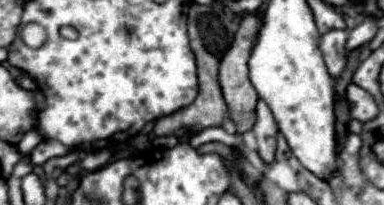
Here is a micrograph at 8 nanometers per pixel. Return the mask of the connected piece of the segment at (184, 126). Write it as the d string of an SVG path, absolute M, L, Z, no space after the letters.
M192 23L192 29L190 29L190 47L192 47L192 51L196 55L196 63L198 63L200 93L198 93L198 97L194 99L192 105L182 107L176 113L166 115L166 117L162 117L162 119L156 121L154 133L158 137L164 137L164 135L180 135L180 131L202 131L202 129L208 129L208 127L218 127L218 125L222 125L222 121L226 117L226 101L222 97L222 87L220 87L220 81L218 81L218 65L220 65L220 59L216 55L212 55L210 51L206 51L204 41L198 37L198 33L194 29L194 23Z

